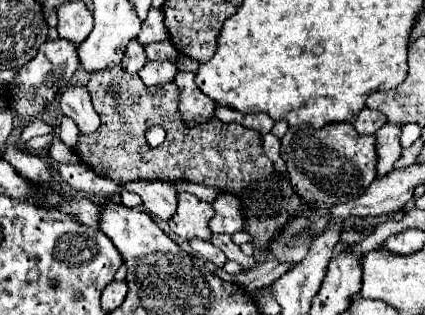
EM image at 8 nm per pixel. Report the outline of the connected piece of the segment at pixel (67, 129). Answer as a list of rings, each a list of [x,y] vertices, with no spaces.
[[[63,118],[63,122],[61,122],[61,130],[59,130],[59,136],[61,136],[61,140],[63,140],[71,150],[75,150],[73,144],[77,144],[77,140],[79,140],[79,130],[75,128],[75,124],[73,124],[71,118]]]

